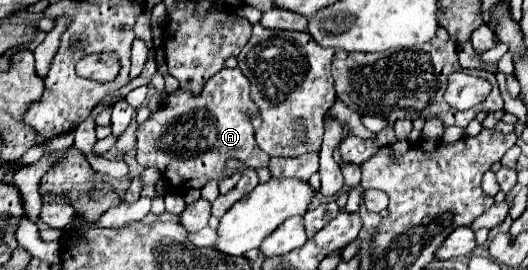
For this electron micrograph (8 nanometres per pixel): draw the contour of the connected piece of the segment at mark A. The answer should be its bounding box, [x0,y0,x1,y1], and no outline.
[136,68,270,192]

